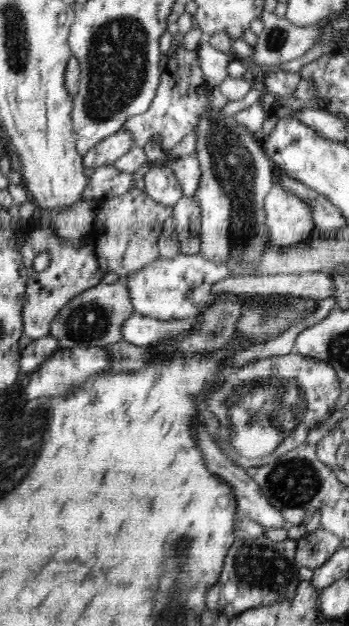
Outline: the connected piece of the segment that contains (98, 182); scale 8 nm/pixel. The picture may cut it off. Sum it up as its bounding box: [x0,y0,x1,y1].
[82,164,136,201]

